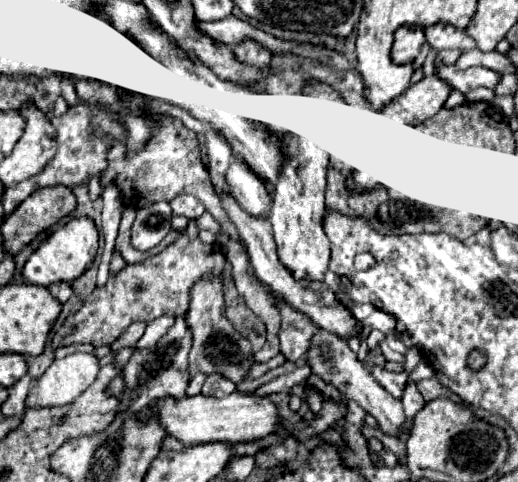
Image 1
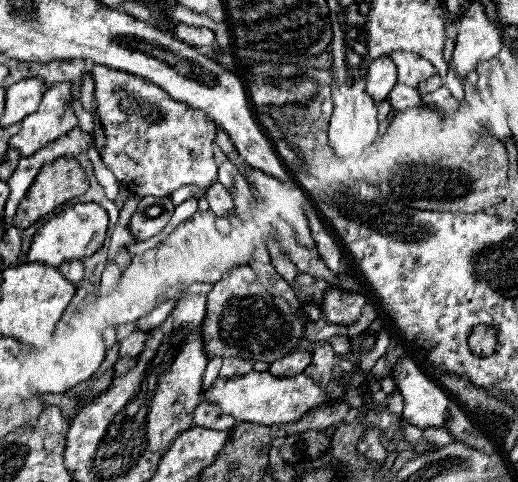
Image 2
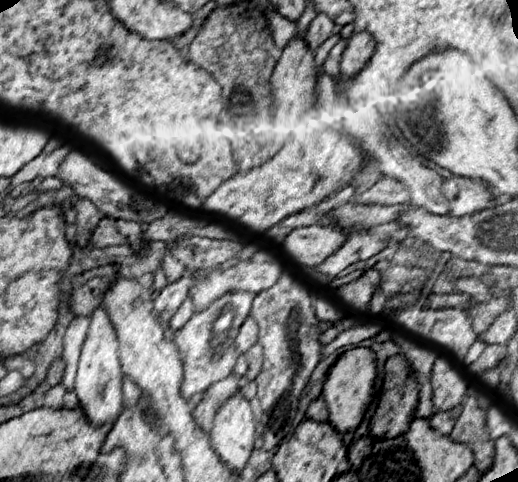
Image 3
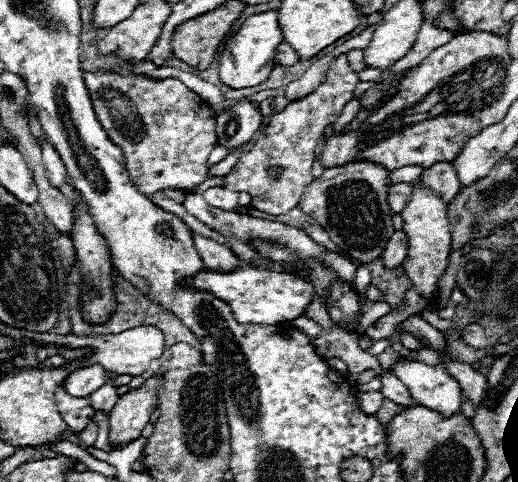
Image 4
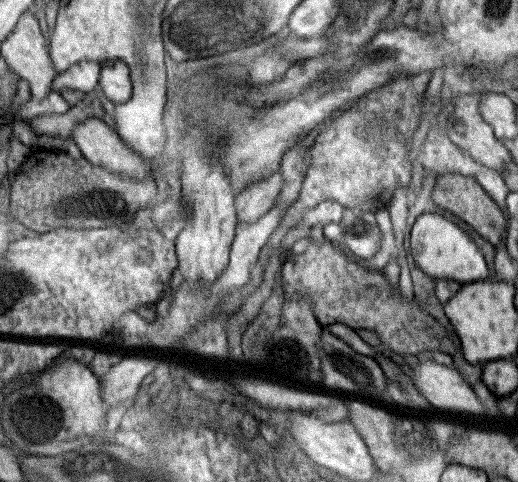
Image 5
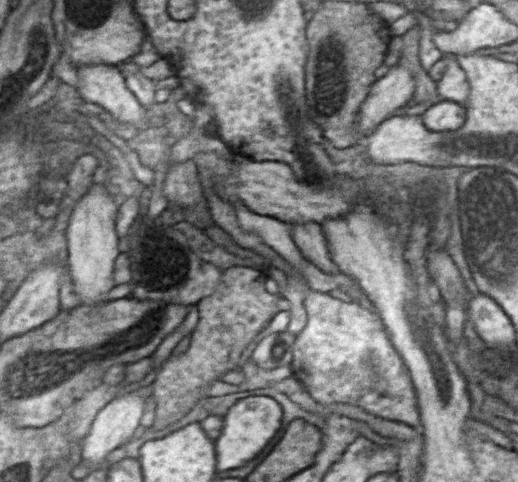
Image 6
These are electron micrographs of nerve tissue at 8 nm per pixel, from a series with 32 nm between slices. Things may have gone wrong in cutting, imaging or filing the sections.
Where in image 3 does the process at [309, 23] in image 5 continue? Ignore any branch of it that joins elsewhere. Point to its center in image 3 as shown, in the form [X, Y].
[467, 196]

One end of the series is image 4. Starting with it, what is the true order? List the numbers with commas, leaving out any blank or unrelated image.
4, 2, 6, 5, 1, 3

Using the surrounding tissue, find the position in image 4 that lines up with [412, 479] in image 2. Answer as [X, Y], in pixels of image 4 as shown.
[506, 375]

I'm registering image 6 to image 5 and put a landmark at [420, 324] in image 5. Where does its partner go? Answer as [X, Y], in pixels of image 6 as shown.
[183, 400]

